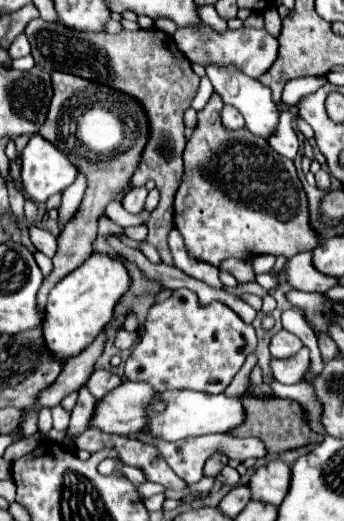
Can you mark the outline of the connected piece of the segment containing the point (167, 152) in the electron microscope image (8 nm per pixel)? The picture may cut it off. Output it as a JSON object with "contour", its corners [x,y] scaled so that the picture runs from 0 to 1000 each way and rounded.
{"contour":[[[108,35],[73,54],[73,65],[90,81],[90,107],[108,123],[305,161],[328,173],[346,173],[392,188],[410,200],[410,207],[422,207],[422,219],[433,223],[427,276],[445,276],[445,303],[416,303],[387,338],[387,353],[416,357],[433,342],[451,345],[468,376],[459,395],[439,407],[430,422],[442,434],[433,434],[427,464],[462,480],[474,507],[503,507],[497,484],[485,476],[485,449],[503,438],[503,386],[532,338],[526,299],[544,273],[532,253],[532,215],[555,203],[555,192],[573,180],[584,154],[561,138],[555,119],[538,115],[515,88],[503,88],[503,73],[456,54],[340,65],[224,61],[189,54],[172,42],[131,42]]]}

